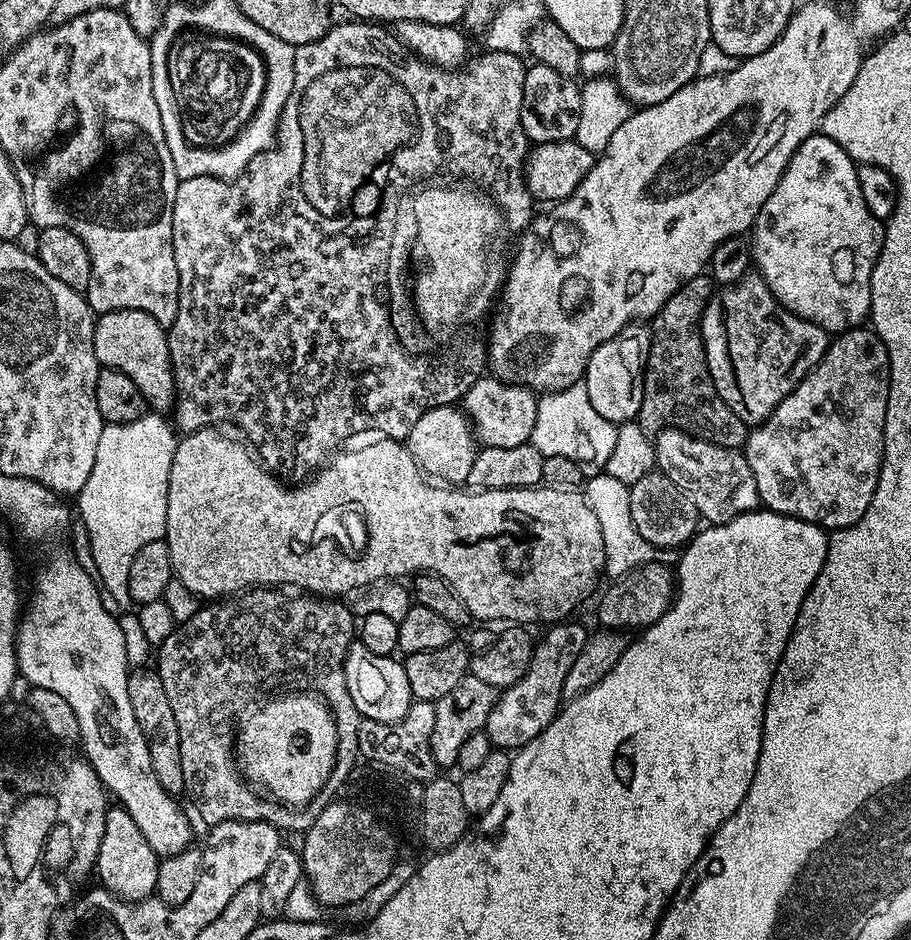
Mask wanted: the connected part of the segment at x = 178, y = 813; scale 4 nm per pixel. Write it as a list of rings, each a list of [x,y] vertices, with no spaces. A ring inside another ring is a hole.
[[[56,552],[44,565],[40,568],[40,573],[36,576],[36,589],[32,592],[32,597],[27,597],[26,607],[23,609],[20,622],[16,625],[16,666],[21,677],[24,676],[29,680],[32,688],[41,688],[42,690],[54,690],[54,694],[66,698],[66,702],[70,702],[70,706],[74,710],[74,715],[78,717],[78,730],[80,731],[79,743],[84,744],[84,752],[88,755],[87,763],[90,765],[95,779],[109,793],[112,792],[117,796],[119,807],[125,808],[130,814],[130,818],[134,818],[134,826],[138,826],[138,830],[142,830],[142,838],[146,838],[146,842],[150,844],[156,855],[161,858],[170,856],[178,856],[189,851],[188,843],[192,840],[192,824],[188,821],[186,813],[180,809],[180,804],[175,795],[166,791],[162,786],[162,782],[158,782],[158,774],[154,774],[154,762],[150,762],[150,750],[146,746],[146,738],[142,734],[142,726],[138,726],[138,718],[136,717],[137,708],[130,706],[129,691],[127,689],[127,680],[130,673],[128,666],[128,640],[124,637],[124,628],[108,613],[109,605],[106,603],[105,597],[102,595],[102,589],[94,579],[93,573],[87,568],[83,568],[76,560],[75,555],[64,552]]]

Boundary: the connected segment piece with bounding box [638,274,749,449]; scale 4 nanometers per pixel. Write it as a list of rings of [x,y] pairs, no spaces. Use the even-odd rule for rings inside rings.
[[[704,274],[696,276],[679,288],[651,321],[650,339],[643,361],[644,389],[638,423],[647,434],[657,434],[675,426],[720,447],[739,449],[748,439],[749,429],[741,413],[724,401],[708,369],[708,352],[704,349],[706,332],[701,320],[713,293],[713,281]]]

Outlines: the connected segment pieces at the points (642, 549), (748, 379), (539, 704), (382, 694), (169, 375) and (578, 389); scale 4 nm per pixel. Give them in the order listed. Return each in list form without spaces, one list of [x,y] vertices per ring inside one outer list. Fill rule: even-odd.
[[[607,470],[589,475],[582,485],[582,495],[587,500],[590,510],[594,510],[598,526],[602,526],[602,542],[606,550],[604,571],[609,577],[611,575],[627,577],[633,570],[639,570],[643,564],[657,563],[662,556],[661,549],[646,542],[646,538],[642,538],[638,530],[634,530],[634,518],[630,518],[628,489],[629,485],[618,482],[618,478],[614,478]]]
[[[745,274],[740,280],[728,286],[728,317],[722,320],[722,327],[724,340],[728,343],[728,360],[732,363],[732,376],[740,380],[739,407],[747,423],[752,426],[763,424],[769,414],[800,385],[807,367],[816,360],[816,356],[826,354],[830,341],[829,333],[825,329],[786,311],[758,274]],[[740,288],[744,288],[744,332],[740,332]]]
[[[560,622],[549,627],[544,641],[537,643],[532,649],[532,661],[526,674],[509,688],[499,693],[496,705],[490,710],[490,716],[482,731],[490,738],[490,742],[500,750],[519,750],[529,744],[560,711],[562,707],[562,686],[566,682],[566,674],[570,674],[570,666],[574,666],[574,658],[584,649],[589,633],[584,632],[580,624]]]
[[[359,642],[347,645],[344,677],[348,683],[350,698],[354,698],[354,706],[359,710],[361,717],[387,724],[406,718],[410,706],[414,703],[414,697],[410,690],[410,682],[406,682],[404,665],[396,659],[395,655],[370,654],[370,650],[366,650],[366,646]]]
[[[118,310],[103,313],[95,321],[94,354],[99,364],[106,368],[122,370],[144,396],[151,411],[167,413],[178,396],[172,353],[168,350],[168,332],[150,314],[142,310]]]
[[[583,382],[563,388],[561,392],[543,393],[536,405],[538,414],[530,442],[544,457],[570,458],[588,470],[600,470],[607,465],[614,450],[617,425],[602,418],[602,414],[590,406],[590,394],[586,394]]]

